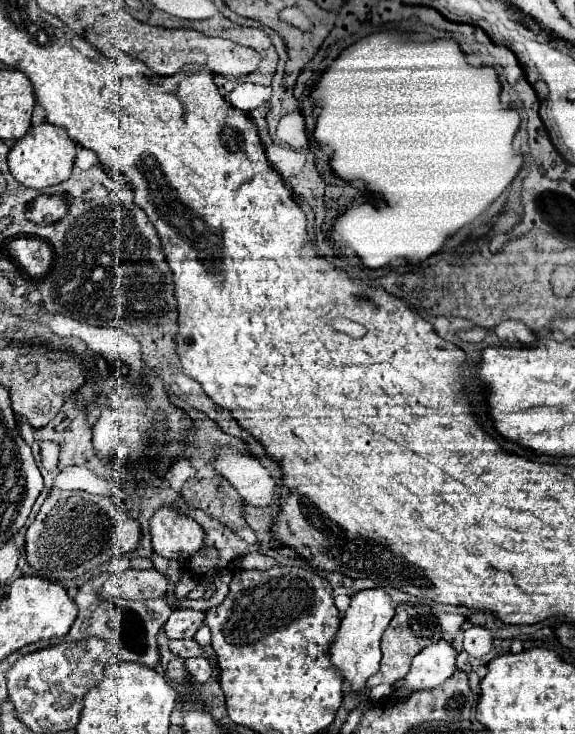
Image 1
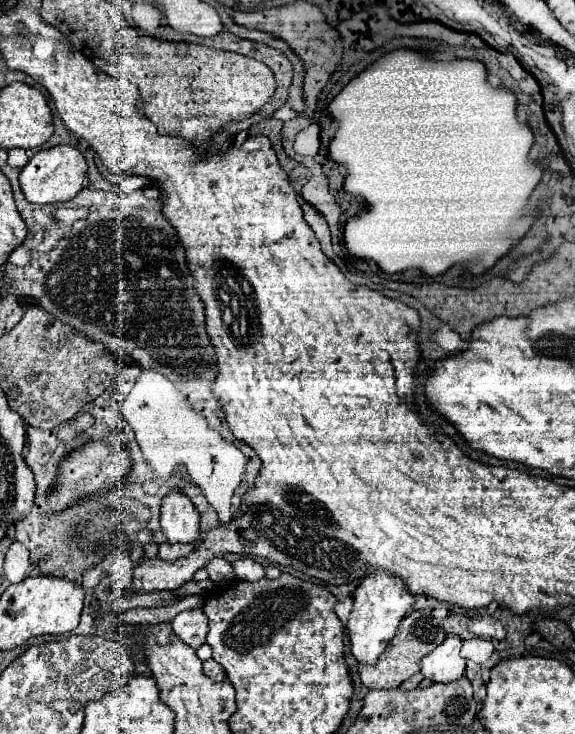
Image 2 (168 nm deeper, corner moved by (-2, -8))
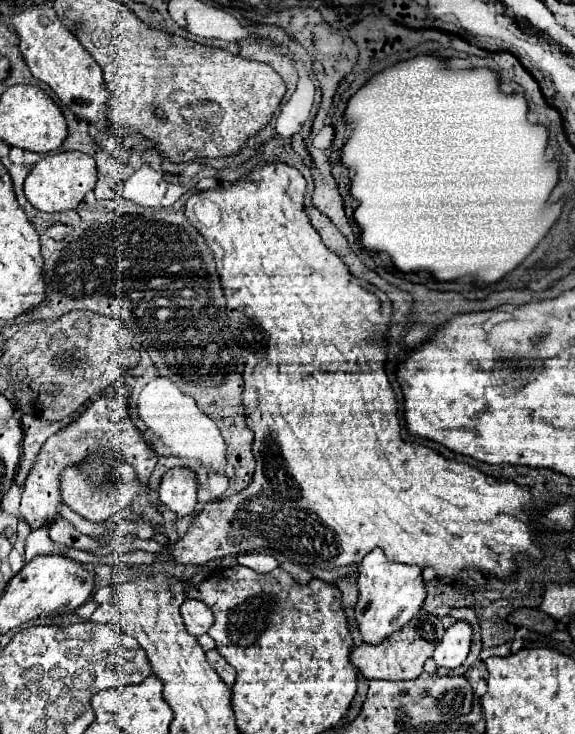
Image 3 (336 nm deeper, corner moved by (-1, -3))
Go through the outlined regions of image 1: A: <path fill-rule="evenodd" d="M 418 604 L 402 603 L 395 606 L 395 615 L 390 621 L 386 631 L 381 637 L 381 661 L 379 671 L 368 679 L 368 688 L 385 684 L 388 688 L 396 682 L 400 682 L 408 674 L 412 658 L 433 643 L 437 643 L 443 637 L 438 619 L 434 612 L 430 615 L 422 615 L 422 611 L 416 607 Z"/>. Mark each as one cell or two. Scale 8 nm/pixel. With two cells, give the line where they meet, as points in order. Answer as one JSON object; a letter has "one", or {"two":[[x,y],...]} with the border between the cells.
{"A":"one"}

